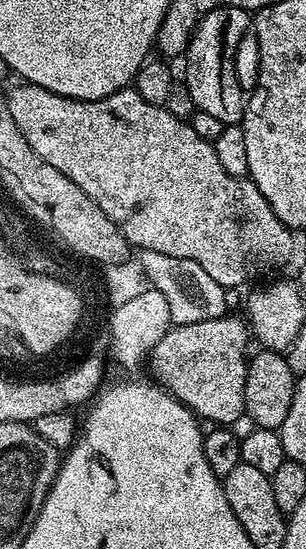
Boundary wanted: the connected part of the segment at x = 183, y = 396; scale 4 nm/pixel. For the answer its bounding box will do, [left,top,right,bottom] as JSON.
[150,314,250,426]

